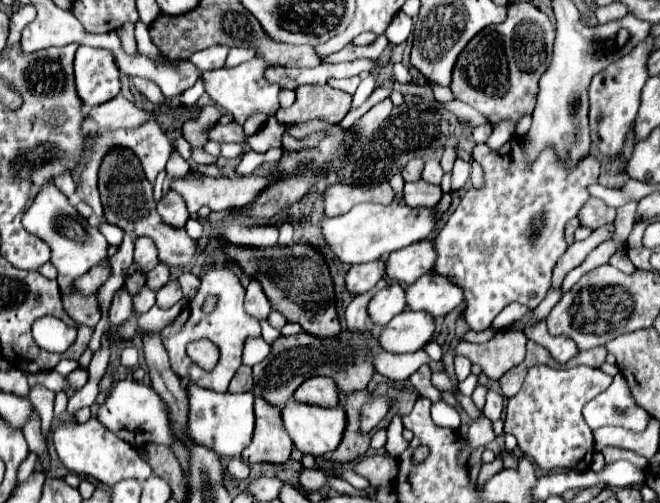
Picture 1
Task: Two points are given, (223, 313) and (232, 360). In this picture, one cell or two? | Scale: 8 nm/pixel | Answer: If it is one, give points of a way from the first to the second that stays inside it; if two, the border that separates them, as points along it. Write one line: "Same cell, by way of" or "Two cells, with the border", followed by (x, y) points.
Same cell, by way of (226, 337)

